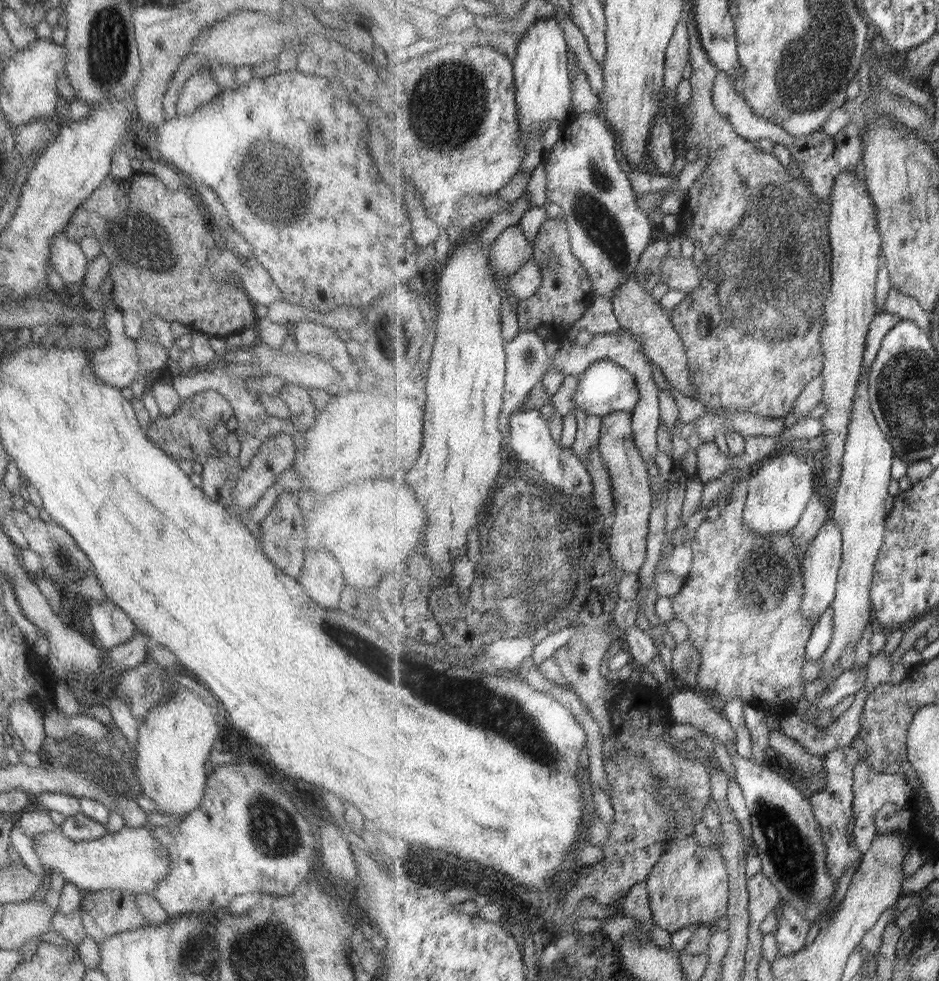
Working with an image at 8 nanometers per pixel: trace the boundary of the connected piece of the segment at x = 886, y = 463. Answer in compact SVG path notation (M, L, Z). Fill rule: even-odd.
M864 368L857 388L852 423L849 424L848 440L844 452L840 486L831 503L831 518L844 533L844 562L840 568L836 599L832 603L834 614L834 635L825 657L818 662L824 669L819 678L826 686L836 682L845 670L840 668L844 648L855 647L871 618L871 586L875 576L877 557L887 531L888 514L885 508L891 484L891 466L896 456L893 444L888 440L879 421L873 413L869 400L870 368Z

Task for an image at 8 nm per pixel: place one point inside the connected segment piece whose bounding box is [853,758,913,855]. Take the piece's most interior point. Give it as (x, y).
(872, 791)

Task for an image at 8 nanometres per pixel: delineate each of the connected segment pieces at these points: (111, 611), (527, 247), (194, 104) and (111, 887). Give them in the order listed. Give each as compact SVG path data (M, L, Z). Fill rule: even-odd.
M110 600L91 603L89 616L102 650L123 644L136 632L132 620Z
M519 224L511 225L489 245L488 255L497 276L509 277L533 258L533 242L528 240Z
M201 68L191 74L183 83L175 105L176 114L189 114L219 93L219 85L211 76L211 68Z
M146 826L121 827L118 831L106 832L105 836L87 841L69 841L69 838L63 836L59 830L42 832L31 838L31 844L33 844L35 856L37 856L41 866L48 867L50 873L61 874L66 883L73 884L81 892L116 891L131 895L133 898L137 894L151 895L155 885L161 883L161 879L165 878L165 873L167 873L167 857L159 856L159 852L157 852L159 843Z

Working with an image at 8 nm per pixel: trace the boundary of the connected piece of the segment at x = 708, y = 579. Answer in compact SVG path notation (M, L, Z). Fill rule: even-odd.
M747 477L740 479L738 483L729 489L729 503L722 506L721 517L714 522L703 521L694 532L694 537L691 540L692 549L694 552L693 570L685 578L683 588L672 598L674 602L674 612L676 613L676 620L680 620L688 627L688 640L696 646L701 653L703 659L700 666L697 680L698 685L703 689L714 690L723 700L733 701L740 696L745 704L759 705L766 712L776 710L776 712L783 711L783 717L787 714L792 714L795 711L794 706L799 702L805 692L807 680L804 677L804 666L808 662L808 654L806 648L808 647L809 639L812 638L812 630L816 625L815 619L809 620L803 612L804 604L804 568L800 552L792 547L794 542L794 534L792 531L783 533L781 536L767 536L759 534L751 530L744 521L744 511L748 504L748 494L750 491Z

